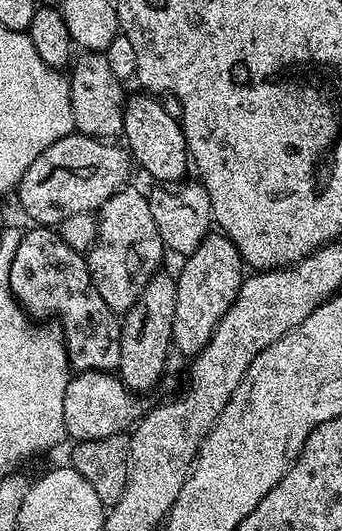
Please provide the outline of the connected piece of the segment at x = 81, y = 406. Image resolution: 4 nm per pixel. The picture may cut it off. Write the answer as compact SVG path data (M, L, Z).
M98 369L74 372L63 399L65 432L74 442L107 439L107 435L125 433L149 412L151 405L145 400L144 396L132 393L116 372L104 373Z

